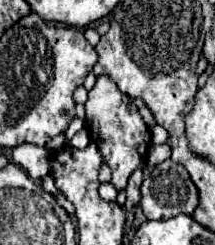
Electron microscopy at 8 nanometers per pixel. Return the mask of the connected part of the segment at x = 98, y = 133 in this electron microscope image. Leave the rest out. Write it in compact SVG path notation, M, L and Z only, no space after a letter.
M101 75L95 83L95 87L89 91L89 99L85 103L85 111L87 111L87 129L91 133L91 141L97 143L103 161L109 163L113 179L111 183L115 185L115 189L125 189L129 175L145 165L147 159L147 149L151 145L151 133L149 127L143 123L133 99L125 93L119 91L119 87L107 77Z

